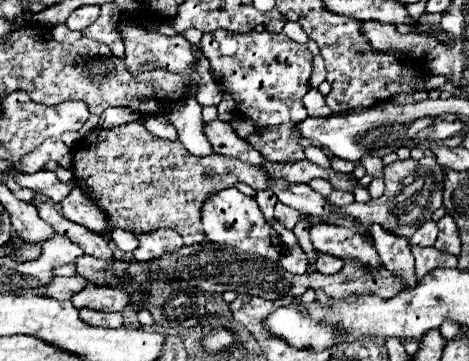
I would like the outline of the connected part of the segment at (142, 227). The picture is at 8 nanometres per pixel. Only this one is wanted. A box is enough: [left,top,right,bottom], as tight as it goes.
[72,122,352,244]

